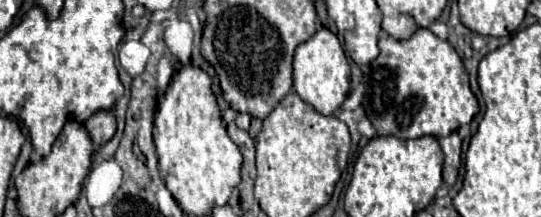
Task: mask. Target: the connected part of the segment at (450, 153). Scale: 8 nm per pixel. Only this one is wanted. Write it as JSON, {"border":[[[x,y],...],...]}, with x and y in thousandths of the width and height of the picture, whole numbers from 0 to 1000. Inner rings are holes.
{"border":[[[839,608],[828,636],[817,636],[813,673],[817,673],[817,700],[821,700],[817,820],[824,839],[824,857],[835,866],[839,839],[843,839],[843,820],[847,820],[850,756],[854,756],[854,691],[850,691],[854,654],[850,654],[847,618]]]}

